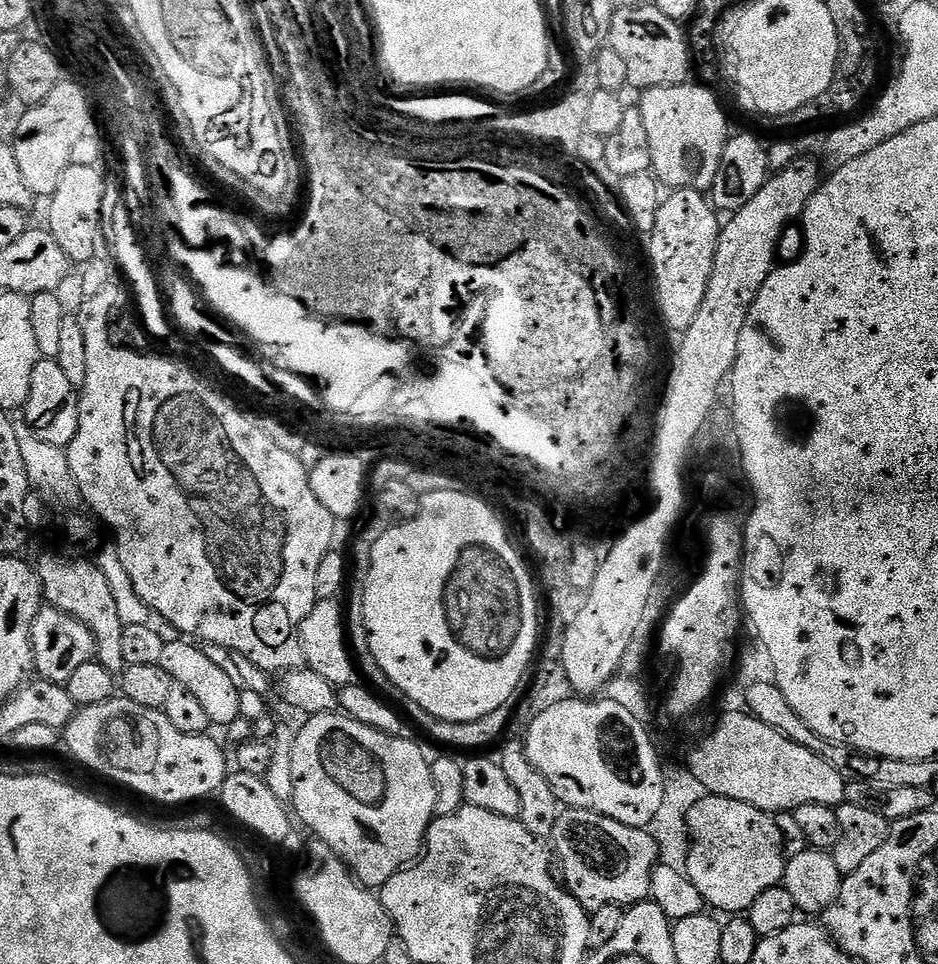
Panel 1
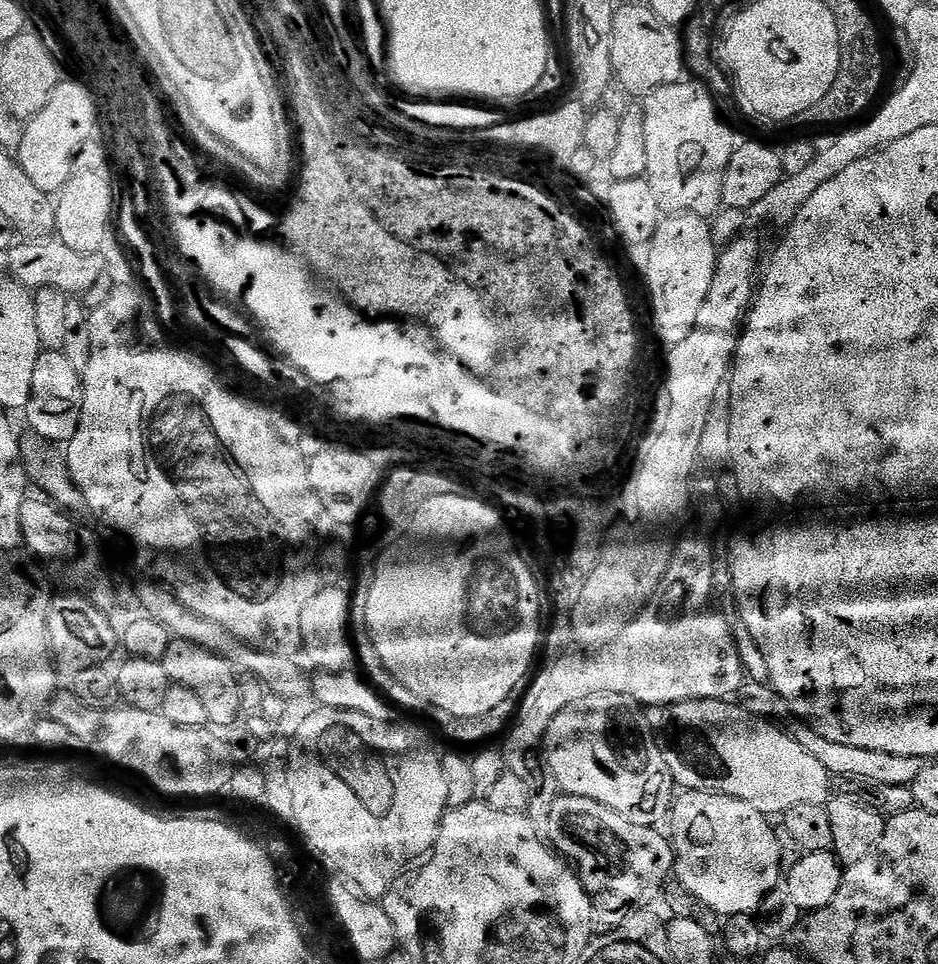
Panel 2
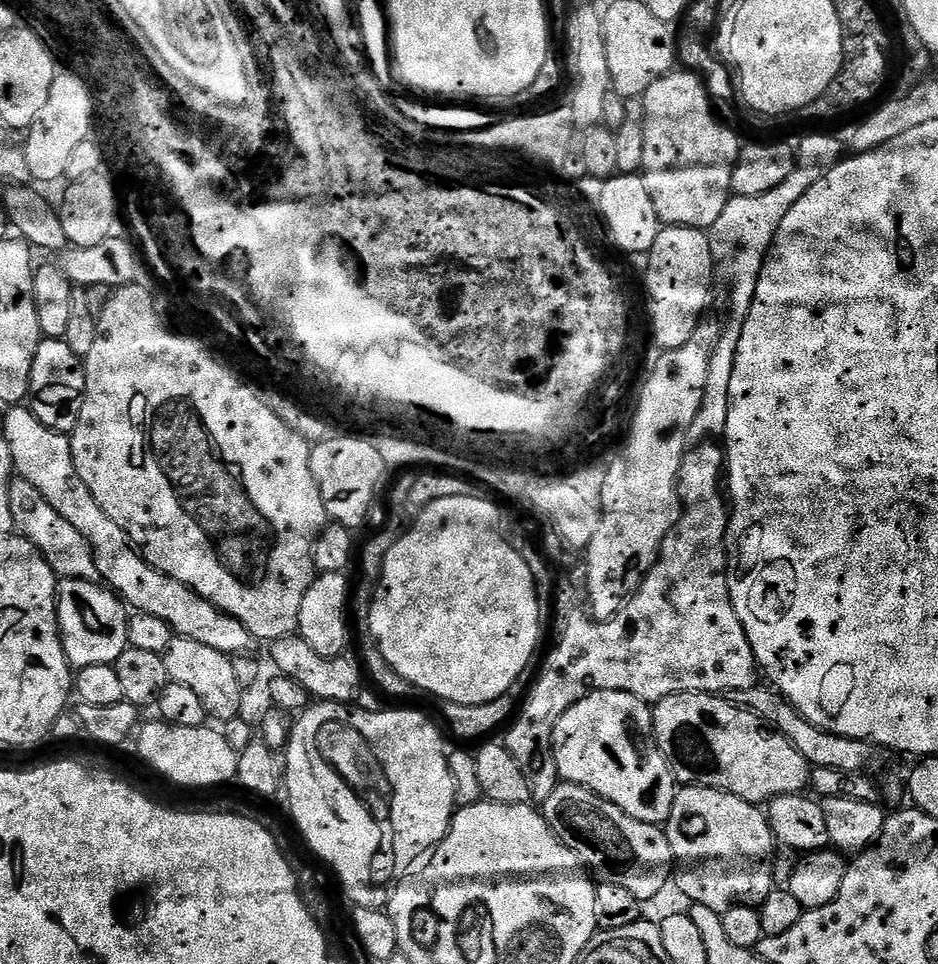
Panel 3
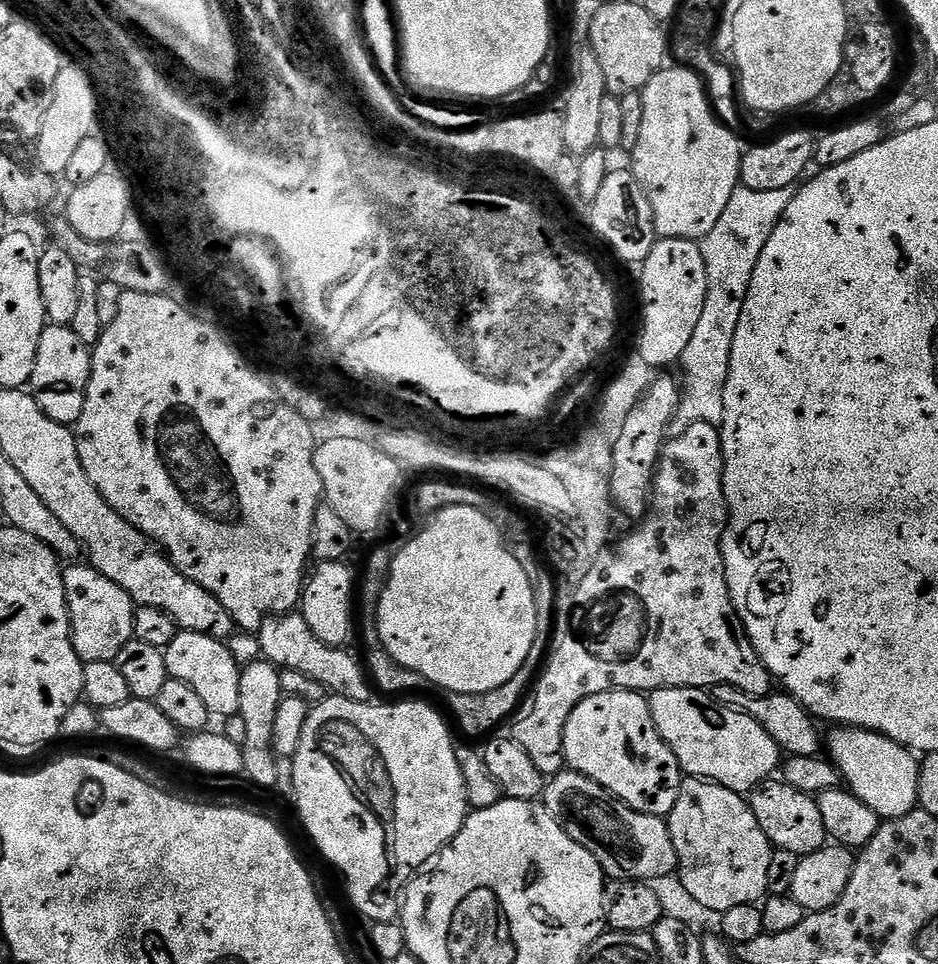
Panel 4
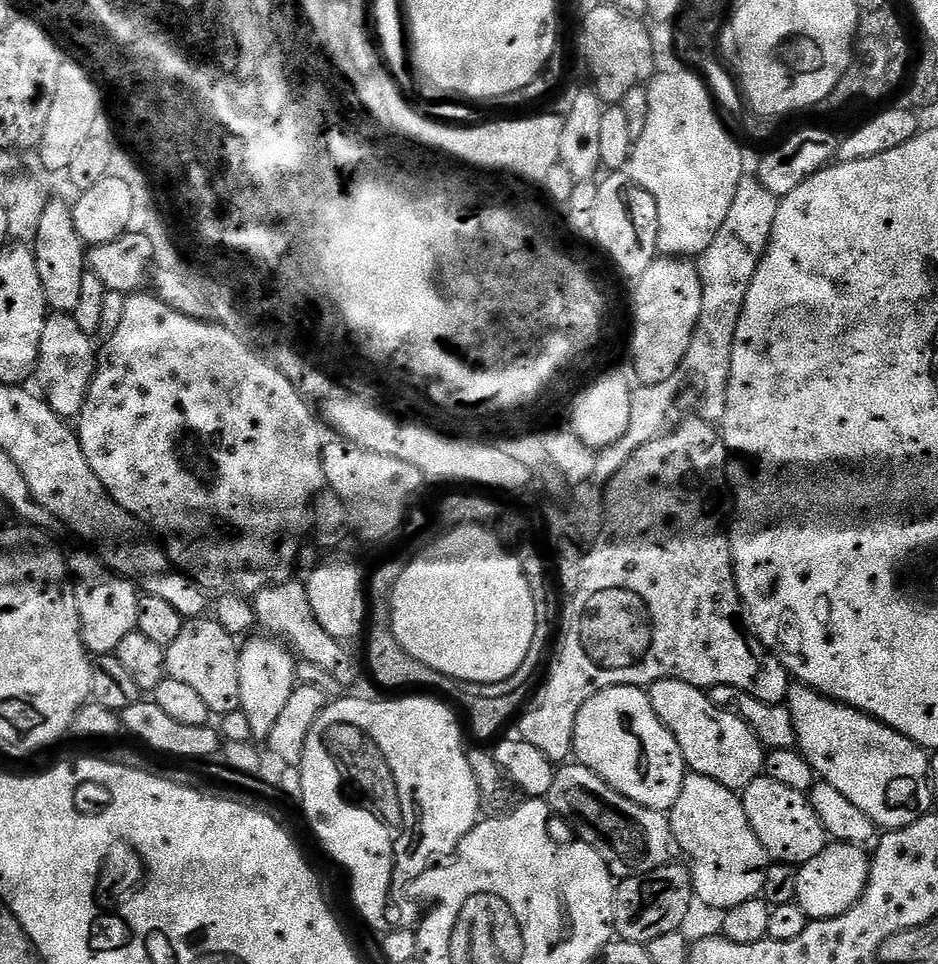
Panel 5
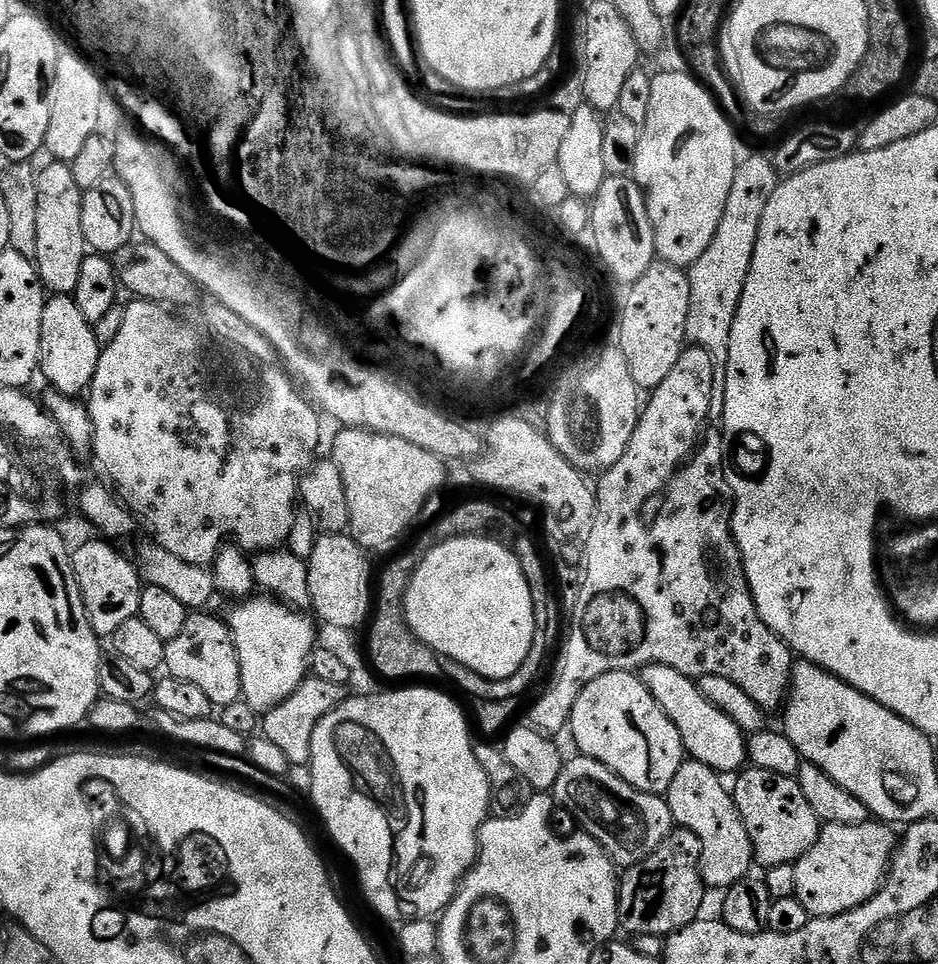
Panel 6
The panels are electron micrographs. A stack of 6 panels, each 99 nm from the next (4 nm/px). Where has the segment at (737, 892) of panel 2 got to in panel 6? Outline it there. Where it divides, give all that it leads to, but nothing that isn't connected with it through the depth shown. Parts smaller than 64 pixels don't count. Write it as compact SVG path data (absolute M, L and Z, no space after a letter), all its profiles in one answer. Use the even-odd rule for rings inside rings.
M688 758L682 766L678 766L678 774L674 774L674 782L670 782L666 793L666 799L672 811L673 821L679 827L690 830L698 838L700 843L700 878L709 889L720 888L727 890L733 888L740 880L749 875L754 868L752 855L752 843L750 834L746 834L746 826L740 817L740 811L736 808L733 793L723 784L721 773L716 772L710 766L702 762Z

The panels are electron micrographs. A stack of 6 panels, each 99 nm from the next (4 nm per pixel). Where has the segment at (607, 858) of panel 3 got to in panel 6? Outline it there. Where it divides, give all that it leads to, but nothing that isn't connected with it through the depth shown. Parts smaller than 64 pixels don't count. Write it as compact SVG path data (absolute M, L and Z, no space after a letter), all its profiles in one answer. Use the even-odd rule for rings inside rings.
M573 755L573 760L563 765L558 774L558 782L554 789L554 800L557 805L560 804L581 824L583 831L589 836L593 836L604 848L604 853L612 859L612 863L621 869L627 870L633 868L636 864L646 859L658 846L674 831L674 821L672 811L668 805L667 799L663 795L655 796L649 792L638 790L630 786L618 774L614 774L602 762L598 762L589 756Z

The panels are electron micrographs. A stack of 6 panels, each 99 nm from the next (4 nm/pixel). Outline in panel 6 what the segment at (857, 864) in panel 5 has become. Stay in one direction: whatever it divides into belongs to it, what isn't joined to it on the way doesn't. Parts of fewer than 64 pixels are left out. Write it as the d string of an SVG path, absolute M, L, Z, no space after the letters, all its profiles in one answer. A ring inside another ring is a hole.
M868 823L824 824L820 830L820 837L814 842L812 851L795 861L798 874L795 897L802 902L802 906L806 906L809 917L840 916L843 912L862 906L884 887L898 840L895 835L892 837L890 833L884 832L888 830L883 823Z

